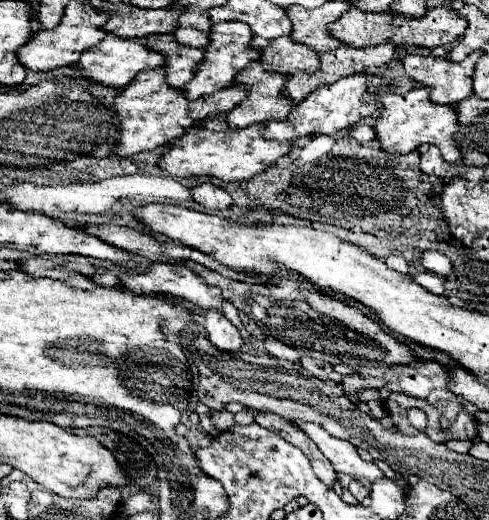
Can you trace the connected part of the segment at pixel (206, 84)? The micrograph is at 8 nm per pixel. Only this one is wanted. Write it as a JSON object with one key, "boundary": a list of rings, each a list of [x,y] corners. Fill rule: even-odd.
{"boundary":[[[229,20],[229,22],[215,24],[211,28],[211,44],[205,50],[205,60],[203,60],[201,68],[195,70],[195,78],[185,84],[187,96],[191,96],[191,100],[195,100],[195,98],[201,98],[201,96],[213,94],[221,88],[227,88],[235,80],[235,74],[239,70],[243,70],[249,62],[259,60],[261,52],[251,46],[251,38],[253,38],[253,32],[251,32],[249,24],[245,24],[245,22]]]}

